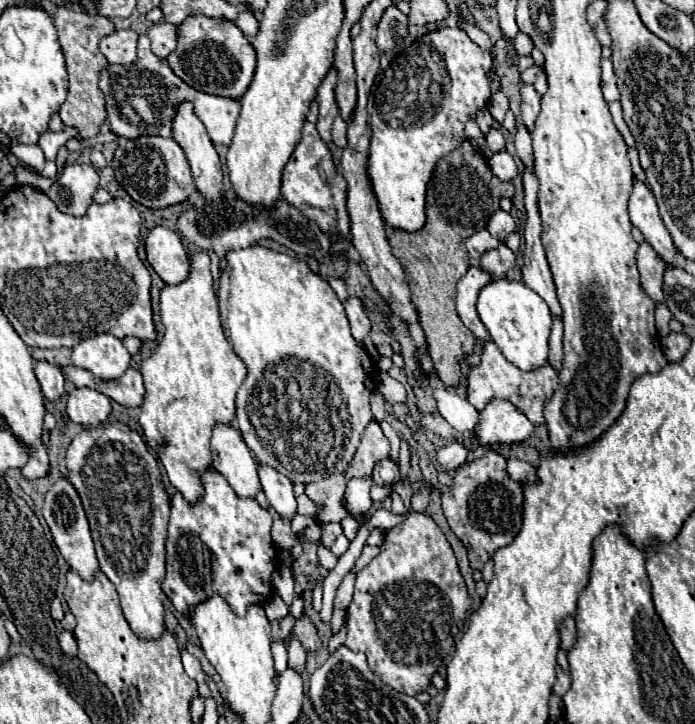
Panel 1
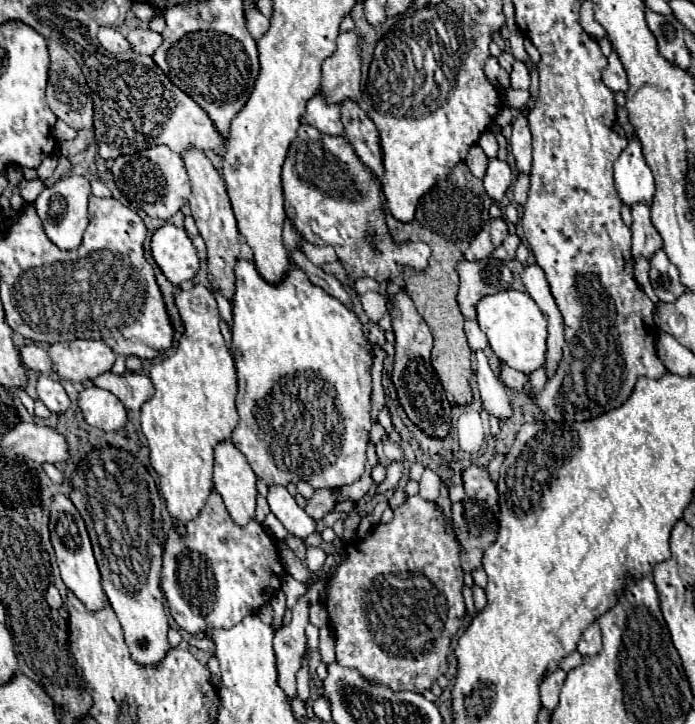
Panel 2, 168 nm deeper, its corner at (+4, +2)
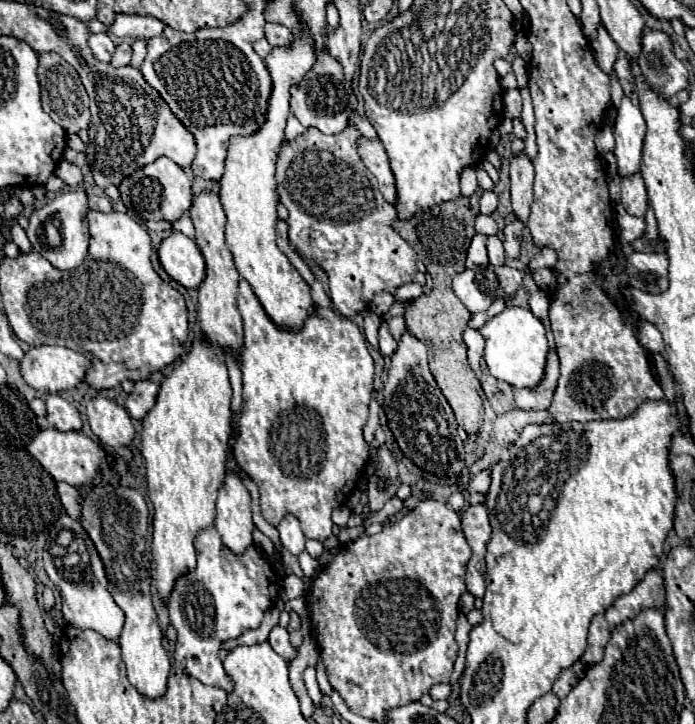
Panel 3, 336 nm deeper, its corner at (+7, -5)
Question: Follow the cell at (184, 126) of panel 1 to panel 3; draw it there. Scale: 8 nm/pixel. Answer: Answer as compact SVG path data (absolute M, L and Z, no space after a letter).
M202 190L194 194L190 218L196 228L196 244L206 262L206 278L200 284L198 294L198 322L204 336L216 342L220 348L234 348L236 352L242 348L242 318L236 306L236 292L238 292L238 270L234 258L226 246L224 238L224 224L226 214L222 210L222 202L216 192Z

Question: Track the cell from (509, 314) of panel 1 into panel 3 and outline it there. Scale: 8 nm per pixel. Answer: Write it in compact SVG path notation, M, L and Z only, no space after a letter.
M506 306L500 314L490 318L482 328L484 336L484 360L494 378L508 382L516 388L534 388L542 376L548 354L548 340L542 322L530 312L530 308Z

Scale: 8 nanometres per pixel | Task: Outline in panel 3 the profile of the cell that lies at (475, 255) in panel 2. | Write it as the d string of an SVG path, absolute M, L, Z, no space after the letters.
M476 234L472 238L472 244L468 248L468 258L466 258L466 266L468 268L476 268L476 266L486 266L488 264L488 254L486 254L486 236Z

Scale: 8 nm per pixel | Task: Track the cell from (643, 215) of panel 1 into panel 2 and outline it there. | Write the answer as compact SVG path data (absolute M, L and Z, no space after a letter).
M637 137L629 139L627 147L615 163L615 185L621 201L629 207L633 203L651 203L655 183Z

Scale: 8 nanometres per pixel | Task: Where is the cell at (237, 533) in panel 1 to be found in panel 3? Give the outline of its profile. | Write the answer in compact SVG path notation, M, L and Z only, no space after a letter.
M208 526L196 534L194 548L198 554L198 564L194 570L176 580L166 604L170 624L178 630L174 658L186 674L206 682L208 686L218 686L230 692L230 676L224 672L222 662L218 660L220 642L238 638L246 630L260 626L264 612L278 598L280 578L276 576L274 566L254 546L248 546L244 554L230 552L214 526Z

